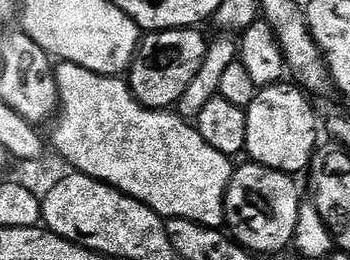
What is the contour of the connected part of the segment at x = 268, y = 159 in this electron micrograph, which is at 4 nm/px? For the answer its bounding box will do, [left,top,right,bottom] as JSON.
[245,84,321,176]

